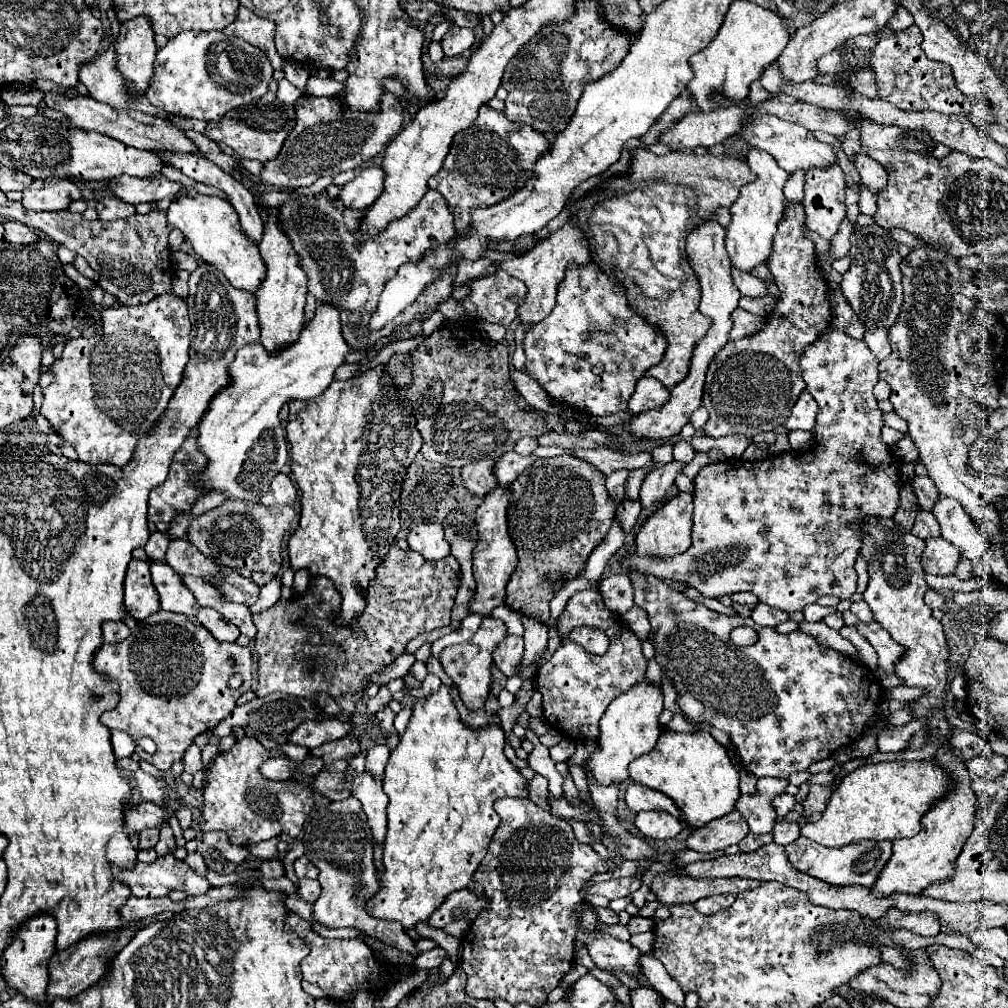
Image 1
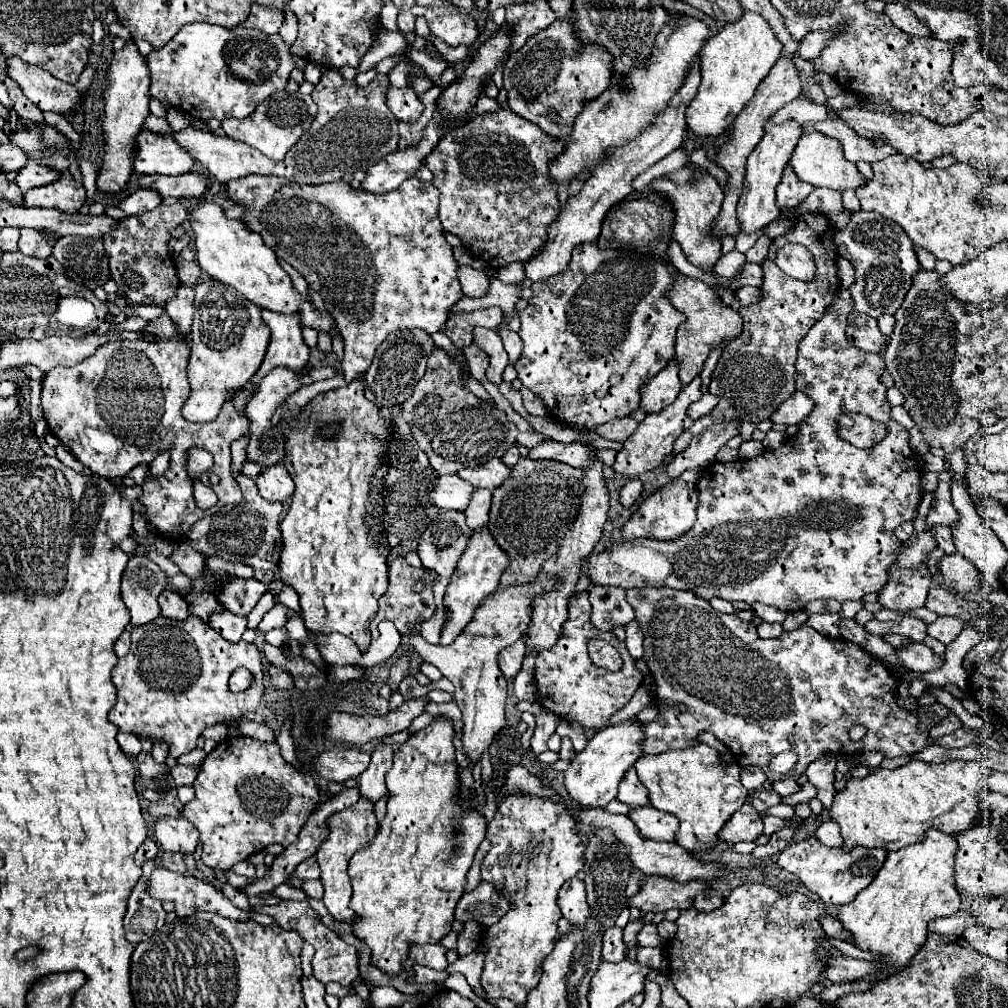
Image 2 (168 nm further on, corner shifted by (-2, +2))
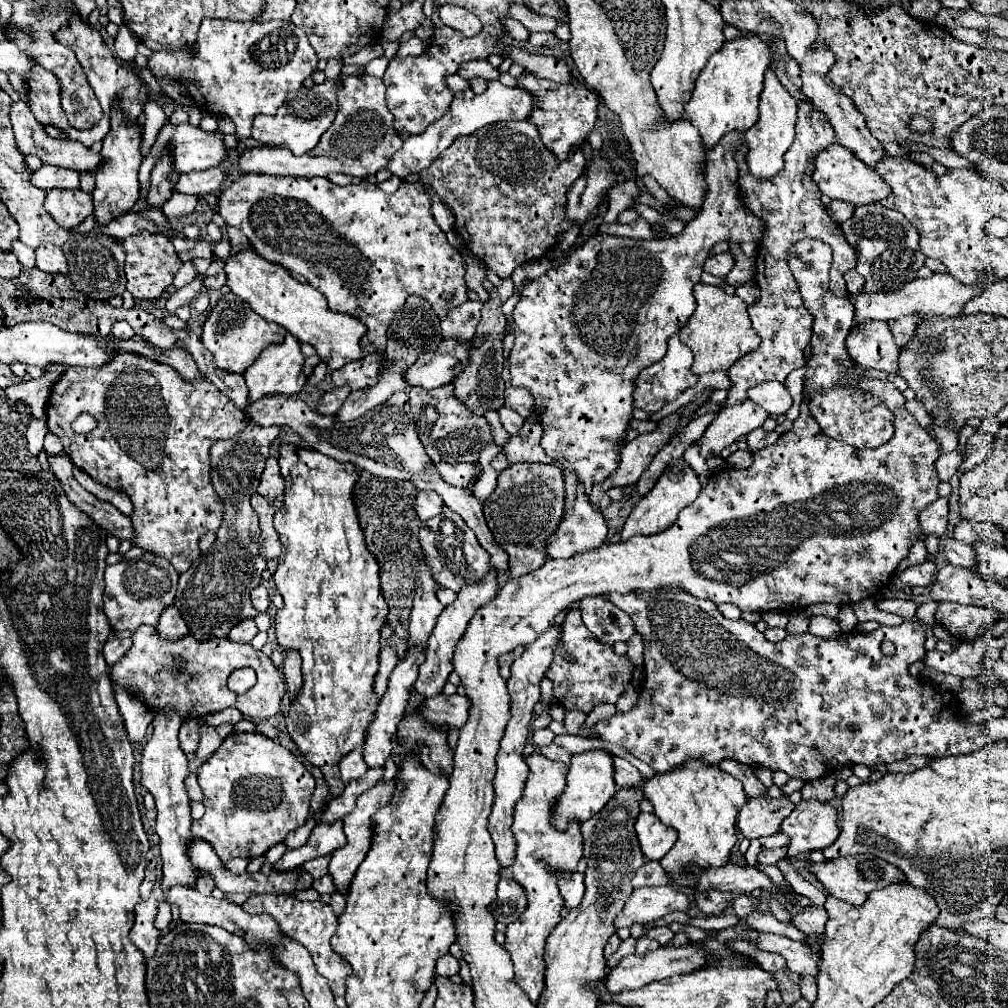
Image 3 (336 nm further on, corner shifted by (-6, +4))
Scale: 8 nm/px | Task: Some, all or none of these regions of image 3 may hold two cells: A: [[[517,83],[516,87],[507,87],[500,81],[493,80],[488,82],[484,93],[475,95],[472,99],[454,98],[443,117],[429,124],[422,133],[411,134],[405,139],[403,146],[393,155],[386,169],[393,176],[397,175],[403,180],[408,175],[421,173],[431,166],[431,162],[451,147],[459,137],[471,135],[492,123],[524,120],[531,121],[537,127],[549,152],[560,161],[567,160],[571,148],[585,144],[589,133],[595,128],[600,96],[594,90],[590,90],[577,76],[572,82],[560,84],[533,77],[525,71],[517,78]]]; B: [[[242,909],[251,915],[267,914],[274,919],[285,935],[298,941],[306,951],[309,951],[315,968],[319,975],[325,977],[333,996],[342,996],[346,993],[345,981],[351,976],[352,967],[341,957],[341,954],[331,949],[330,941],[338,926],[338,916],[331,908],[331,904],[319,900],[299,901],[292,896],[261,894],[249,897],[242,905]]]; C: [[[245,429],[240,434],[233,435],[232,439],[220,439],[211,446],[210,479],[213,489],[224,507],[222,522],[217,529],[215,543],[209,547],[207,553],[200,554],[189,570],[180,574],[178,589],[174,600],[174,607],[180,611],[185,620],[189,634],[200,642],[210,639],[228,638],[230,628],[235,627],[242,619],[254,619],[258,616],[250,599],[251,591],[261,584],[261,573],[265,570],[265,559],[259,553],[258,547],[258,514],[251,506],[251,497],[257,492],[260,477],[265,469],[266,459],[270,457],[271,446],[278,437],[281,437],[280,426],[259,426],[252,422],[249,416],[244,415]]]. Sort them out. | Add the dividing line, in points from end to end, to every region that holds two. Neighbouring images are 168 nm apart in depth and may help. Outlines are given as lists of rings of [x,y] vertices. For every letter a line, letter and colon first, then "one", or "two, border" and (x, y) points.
A: two, border (518, 85), (523, 86), (535, 99), (528, 119)
B: one
C: one

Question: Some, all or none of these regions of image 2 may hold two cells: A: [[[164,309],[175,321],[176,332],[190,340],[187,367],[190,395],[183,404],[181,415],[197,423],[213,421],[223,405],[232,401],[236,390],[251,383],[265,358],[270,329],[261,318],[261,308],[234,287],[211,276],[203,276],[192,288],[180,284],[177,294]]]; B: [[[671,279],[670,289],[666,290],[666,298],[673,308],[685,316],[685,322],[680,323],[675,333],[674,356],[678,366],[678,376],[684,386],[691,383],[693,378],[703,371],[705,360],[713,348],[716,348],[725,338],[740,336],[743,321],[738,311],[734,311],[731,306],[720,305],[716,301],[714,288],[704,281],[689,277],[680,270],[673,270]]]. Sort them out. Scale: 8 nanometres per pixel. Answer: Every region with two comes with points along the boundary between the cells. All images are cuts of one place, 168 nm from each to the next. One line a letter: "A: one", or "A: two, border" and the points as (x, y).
A: two, border (192, 288), (193, 313), (189, 336)
B: one

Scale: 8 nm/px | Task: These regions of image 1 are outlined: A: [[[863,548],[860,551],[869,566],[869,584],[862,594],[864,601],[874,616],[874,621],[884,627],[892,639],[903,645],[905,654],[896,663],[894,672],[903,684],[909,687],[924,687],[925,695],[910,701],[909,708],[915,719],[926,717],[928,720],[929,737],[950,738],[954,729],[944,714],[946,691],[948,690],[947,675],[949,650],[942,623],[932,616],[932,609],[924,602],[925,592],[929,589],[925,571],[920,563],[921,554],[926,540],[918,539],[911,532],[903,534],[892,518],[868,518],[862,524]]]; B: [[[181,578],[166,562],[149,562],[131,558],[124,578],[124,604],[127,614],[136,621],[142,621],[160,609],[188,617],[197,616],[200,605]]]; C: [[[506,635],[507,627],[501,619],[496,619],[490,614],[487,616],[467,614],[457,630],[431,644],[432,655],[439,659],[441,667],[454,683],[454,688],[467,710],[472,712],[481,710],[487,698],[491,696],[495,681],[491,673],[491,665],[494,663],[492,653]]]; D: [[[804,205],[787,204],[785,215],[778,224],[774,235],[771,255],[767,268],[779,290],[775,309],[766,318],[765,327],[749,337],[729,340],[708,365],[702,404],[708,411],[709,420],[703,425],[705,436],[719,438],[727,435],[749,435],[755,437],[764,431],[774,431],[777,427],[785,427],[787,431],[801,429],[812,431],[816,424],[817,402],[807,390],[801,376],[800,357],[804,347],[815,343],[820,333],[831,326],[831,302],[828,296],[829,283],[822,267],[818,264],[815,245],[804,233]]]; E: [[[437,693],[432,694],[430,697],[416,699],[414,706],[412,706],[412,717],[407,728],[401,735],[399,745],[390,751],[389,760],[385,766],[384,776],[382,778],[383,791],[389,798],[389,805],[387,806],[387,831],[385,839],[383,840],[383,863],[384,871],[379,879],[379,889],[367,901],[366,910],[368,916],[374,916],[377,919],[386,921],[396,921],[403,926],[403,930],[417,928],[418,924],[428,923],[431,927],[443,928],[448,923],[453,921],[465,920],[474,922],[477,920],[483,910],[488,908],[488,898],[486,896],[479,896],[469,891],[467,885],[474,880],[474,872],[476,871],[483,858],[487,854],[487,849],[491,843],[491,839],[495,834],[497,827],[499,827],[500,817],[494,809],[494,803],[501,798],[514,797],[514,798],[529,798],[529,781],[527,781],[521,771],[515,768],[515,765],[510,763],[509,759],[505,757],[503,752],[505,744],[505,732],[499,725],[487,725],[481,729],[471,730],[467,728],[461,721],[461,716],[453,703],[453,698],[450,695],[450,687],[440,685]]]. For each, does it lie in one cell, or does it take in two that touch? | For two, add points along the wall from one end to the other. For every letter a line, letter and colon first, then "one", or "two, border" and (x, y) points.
A: one
B: two, border (150, 562), (151, 582), (158, 595), (161, 608)
C: two, border (482, 616), (476, 631), (467, 640), (447, 646), (438, 657)
D: two, border (806, 390), (796, 399), (783, 424)
E: two, border (466, 888), (460, 888), (451, 892), (428, 918), (428, 922)

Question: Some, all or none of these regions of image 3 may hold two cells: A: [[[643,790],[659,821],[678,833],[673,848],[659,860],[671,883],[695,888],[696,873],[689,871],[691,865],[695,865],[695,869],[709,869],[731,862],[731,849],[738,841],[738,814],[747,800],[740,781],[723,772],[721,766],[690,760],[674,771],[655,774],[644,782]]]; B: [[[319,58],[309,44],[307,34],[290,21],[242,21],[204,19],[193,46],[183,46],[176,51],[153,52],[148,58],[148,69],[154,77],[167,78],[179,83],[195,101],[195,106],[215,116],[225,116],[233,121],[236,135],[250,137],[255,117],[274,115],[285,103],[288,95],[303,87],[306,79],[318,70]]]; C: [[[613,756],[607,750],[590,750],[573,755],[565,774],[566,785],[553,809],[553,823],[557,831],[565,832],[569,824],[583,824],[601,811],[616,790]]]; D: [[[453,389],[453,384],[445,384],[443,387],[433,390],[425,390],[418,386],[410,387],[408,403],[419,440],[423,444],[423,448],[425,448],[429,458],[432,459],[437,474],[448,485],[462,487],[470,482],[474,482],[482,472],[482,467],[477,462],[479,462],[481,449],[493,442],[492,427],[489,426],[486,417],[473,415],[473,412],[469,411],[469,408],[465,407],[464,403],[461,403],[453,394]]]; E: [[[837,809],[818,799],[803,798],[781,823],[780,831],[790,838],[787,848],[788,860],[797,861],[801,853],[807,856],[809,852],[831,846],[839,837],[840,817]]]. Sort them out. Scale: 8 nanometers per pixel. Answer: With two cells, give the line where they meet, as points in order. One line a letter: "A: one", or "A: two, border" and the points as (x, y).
A: one
B: one
C: one
D: two, border (433, 463), (442, 461), (476, 463)
E: one

